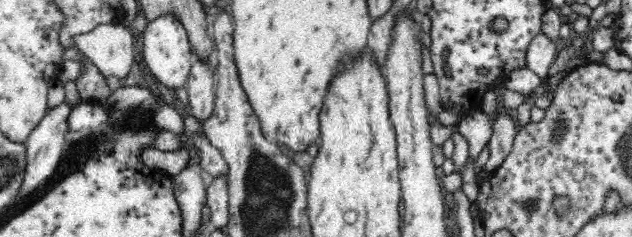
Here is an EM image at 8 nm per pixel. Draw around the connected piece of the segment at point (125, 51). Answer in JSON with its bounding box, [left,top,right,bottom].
[74,23,134,80]

